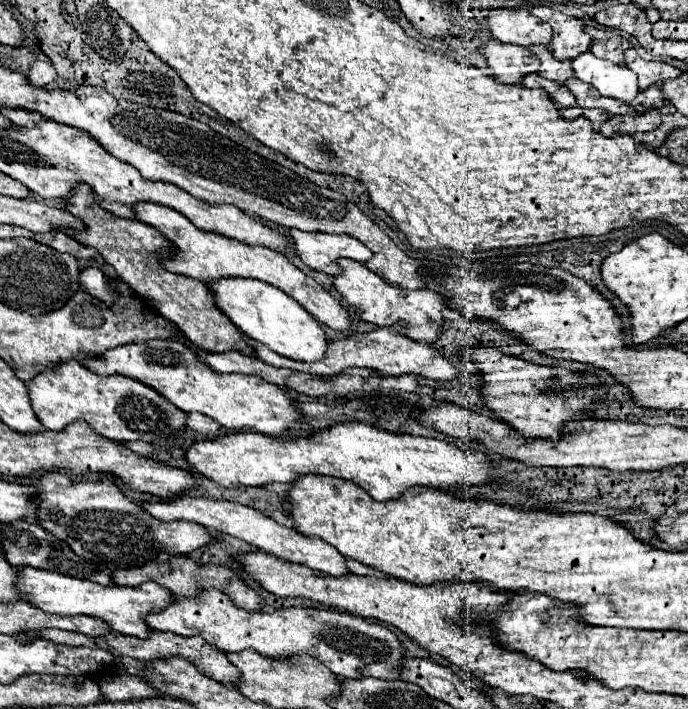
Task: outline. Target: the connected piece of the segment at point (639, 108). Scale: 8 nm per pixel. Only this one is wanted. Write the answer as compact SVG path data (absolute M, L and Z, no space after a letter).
M652 84L646 90L638 92L638 98L634 98L634 102L630 102L630 106L640 114L646 112L648 108L660 108L664 104L664 98L660 94L660 84Z

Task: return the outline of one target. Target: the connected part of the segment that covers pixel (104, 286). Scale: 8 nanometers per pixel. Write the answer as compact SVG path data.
M86 268L86 270L82 270L82 274L80 274L80 284L82 284L82 288L84 288L88 294L92 294L94 298L104 300L106 304L112 304L112 302L116 300L114 290L110 290L108 276L104 276L98 268Z

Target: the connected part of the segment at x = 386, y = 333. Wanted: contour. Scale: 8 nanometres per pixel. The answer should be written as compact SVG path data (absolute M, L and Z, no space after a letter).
M390 326L390 328L378 328L372 332L364 332L364 334L356 334L350 338L340 338L340 340L332 340L326 352L326 358L322 358L320 362L294 362L290 358L282 358L280 354L272 352L266 346L258 346L256 340L250 340L250 346L254 346L254 350L258 352L258 358L276 366L276 368L292 368L298 372L310 372L316 376L334 376L334 374L342 374L348 368L372 368L380 374L386 376L402 376L402 374L420 374L424 378L432 378L432 380L454 380L460 374L460 366L456 362L452 362L452 358L446 358L440 354L440 350L436 350L430 344L424 342L416 342L404 334L400 334L400 326Z

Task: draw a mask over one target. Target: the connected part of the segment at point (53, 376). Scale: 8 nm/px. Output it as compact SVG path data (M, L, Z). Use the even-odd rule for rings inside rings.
M76 360L62 362L54 370L44 370L28 384L28 390L30 390L32 408L38 416L38 420L48 430L54 430L54 432L64 430L68 426L68 422L86 420L98 434L102 434L106 438L114 438L118 442L146 440L146 442L160 444L160 442L168 442L174 436L174 432L186 428L186 412L178 410L168 398L162 398L162 394L158 394L154 388L150 388L142 382L136 382L132 378L126 378L126 376L100 376Z

